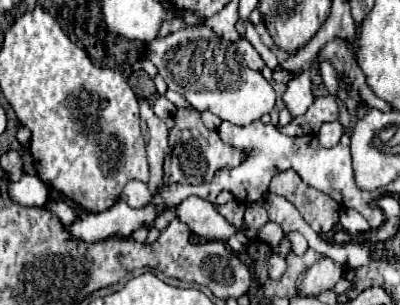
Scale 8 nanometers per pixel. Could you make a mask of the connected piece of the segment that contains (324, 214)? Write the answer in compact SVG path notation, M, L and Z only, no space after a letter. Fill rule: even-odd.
M296 171L278 173L272 179L268 193L288 199L318 235L332 231L340 219L340 205L332 197L304 183Z

